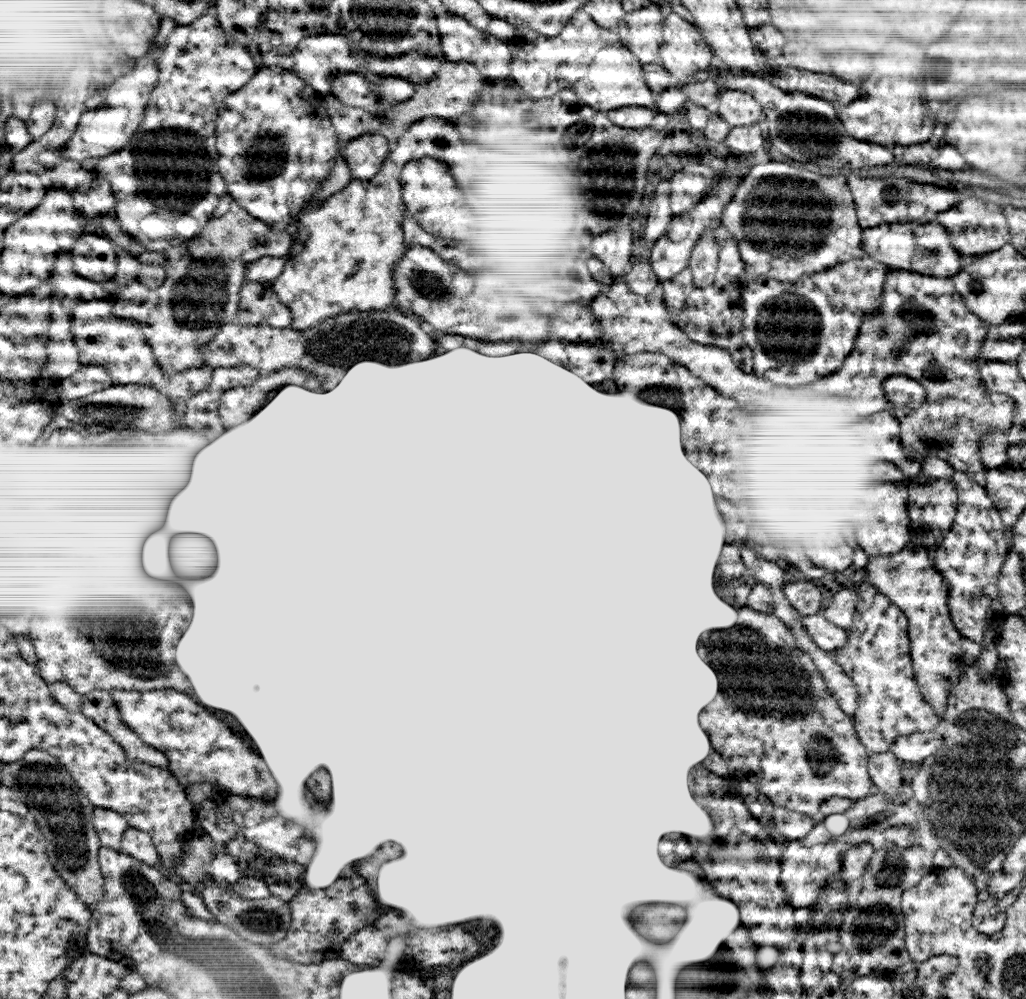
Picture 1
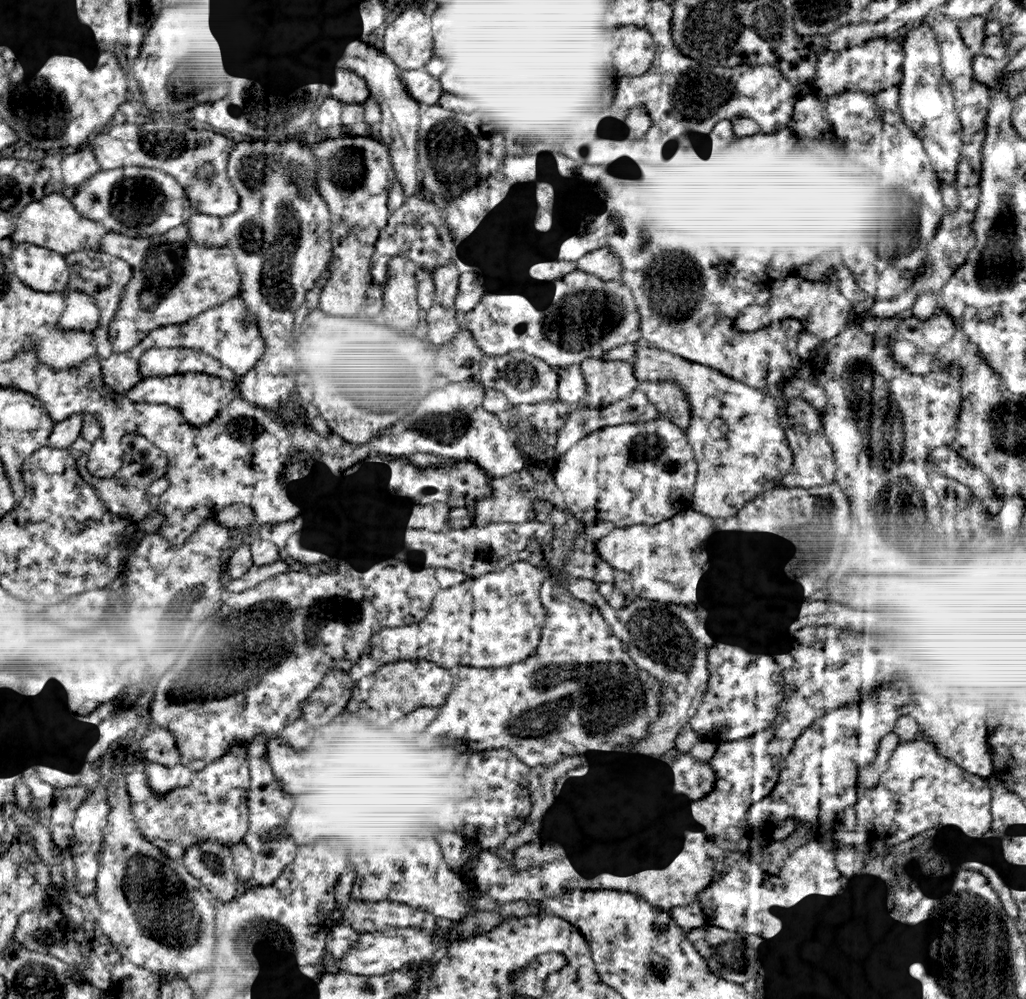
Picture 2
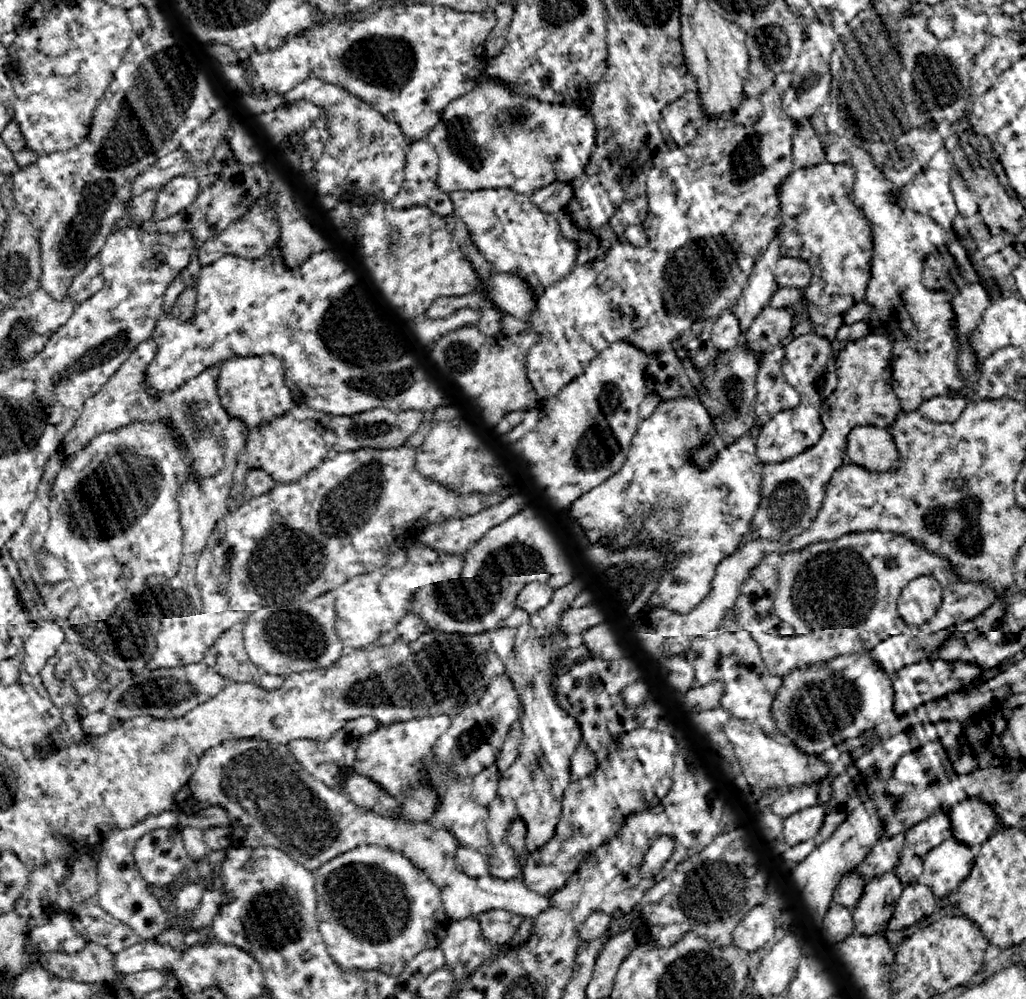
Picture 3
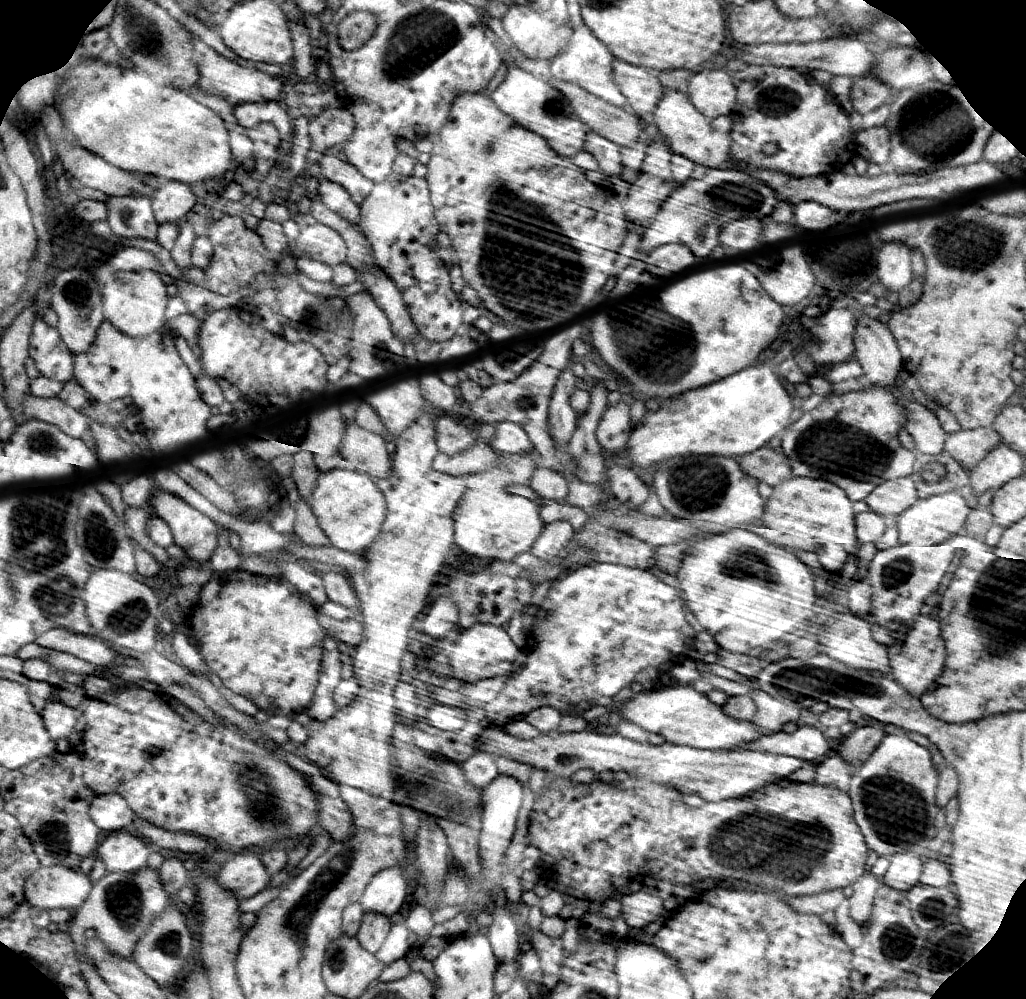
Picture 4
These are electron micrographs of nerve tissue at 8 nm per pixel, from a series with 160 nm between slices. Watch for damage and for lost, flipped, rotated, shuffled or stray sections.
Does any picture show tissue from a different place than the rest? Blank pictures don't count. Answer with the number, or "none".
4

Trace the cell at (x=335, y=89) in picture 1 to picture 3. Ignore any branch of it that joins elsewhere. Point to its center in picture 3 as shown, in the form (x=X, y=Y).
(x=498, y=925)

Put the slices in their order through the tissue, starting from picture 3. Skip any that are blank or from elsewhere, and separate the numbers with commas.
3, 1, 2

